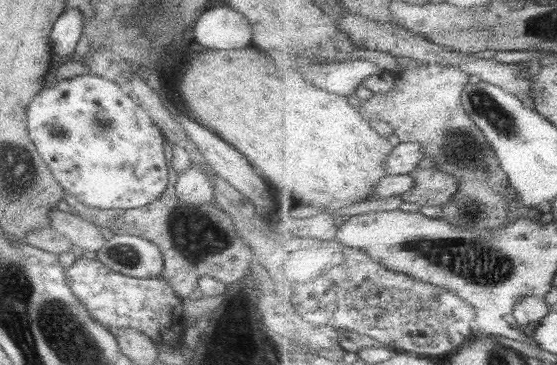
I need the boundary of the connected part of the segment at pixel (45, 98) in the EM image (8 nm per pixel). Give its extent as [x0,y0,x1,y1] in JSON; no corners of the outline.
[27,73,169,209]

